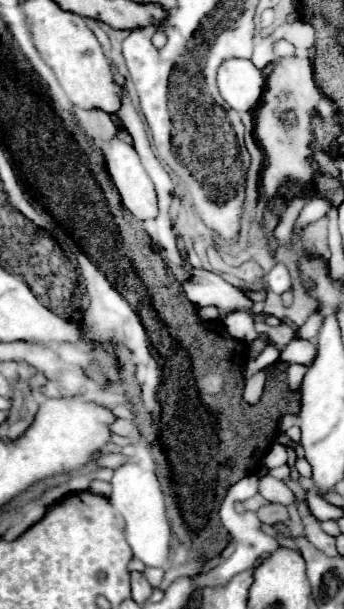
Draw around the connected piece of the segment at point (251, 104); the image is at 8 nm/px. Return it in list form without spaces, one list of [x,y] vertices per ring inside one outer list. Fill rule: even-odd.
[[[225,60],[217,74],[217,86],[233,110],[253,112],[259,106],[267,78],[249,60]]]

